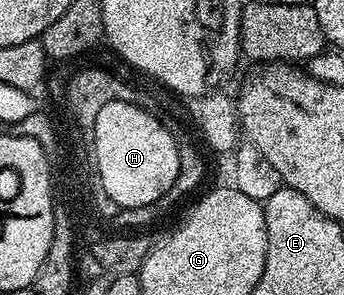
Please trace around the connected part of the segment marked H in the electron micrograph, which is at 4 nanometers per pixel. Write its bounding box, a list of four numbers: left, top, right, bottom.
[94,102,179,210]

